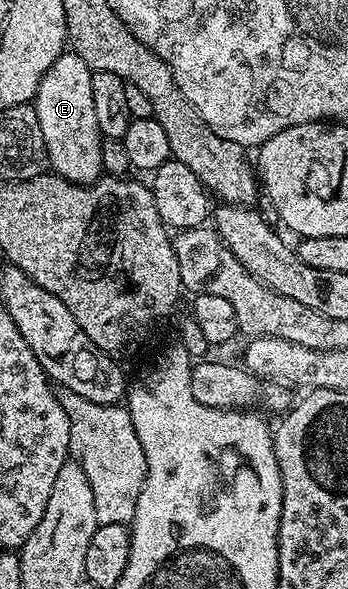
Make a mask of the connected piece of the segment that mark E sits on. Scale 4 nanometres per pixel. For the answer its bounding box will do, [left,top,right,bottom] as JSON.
[33,50,105,185]

